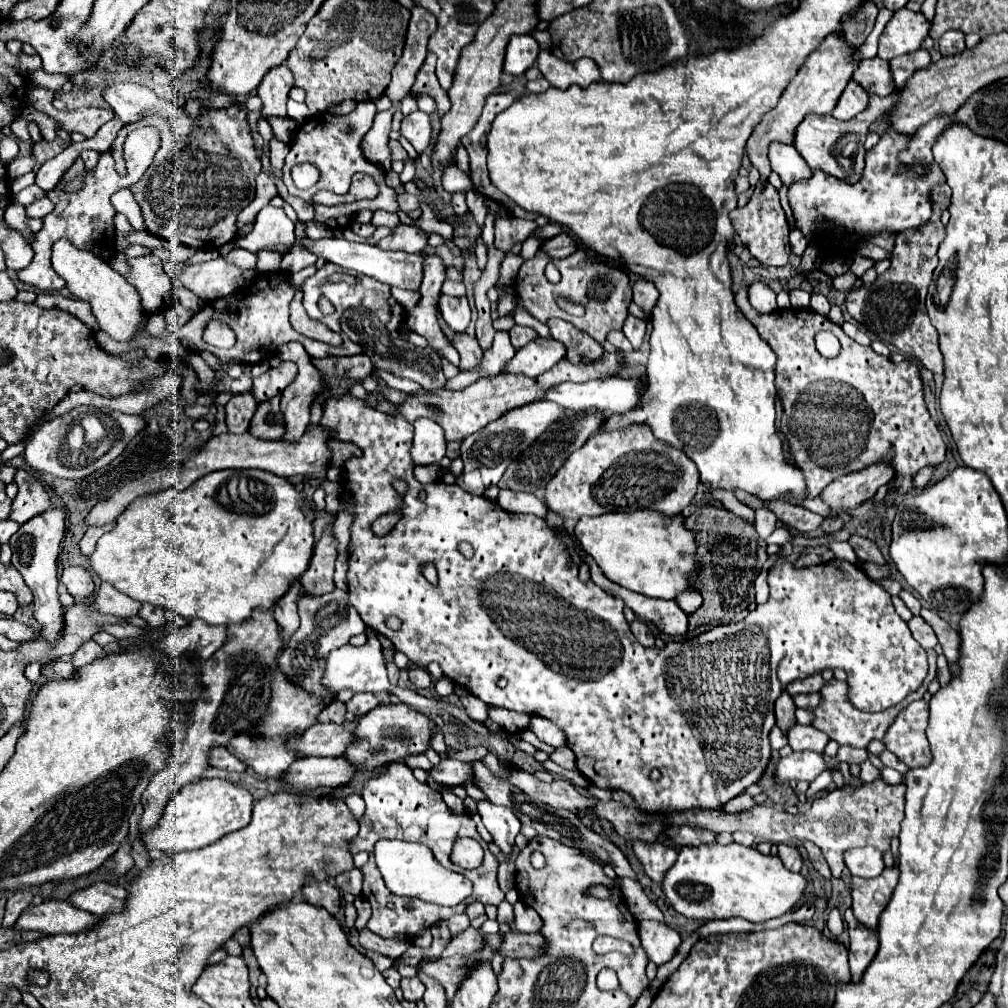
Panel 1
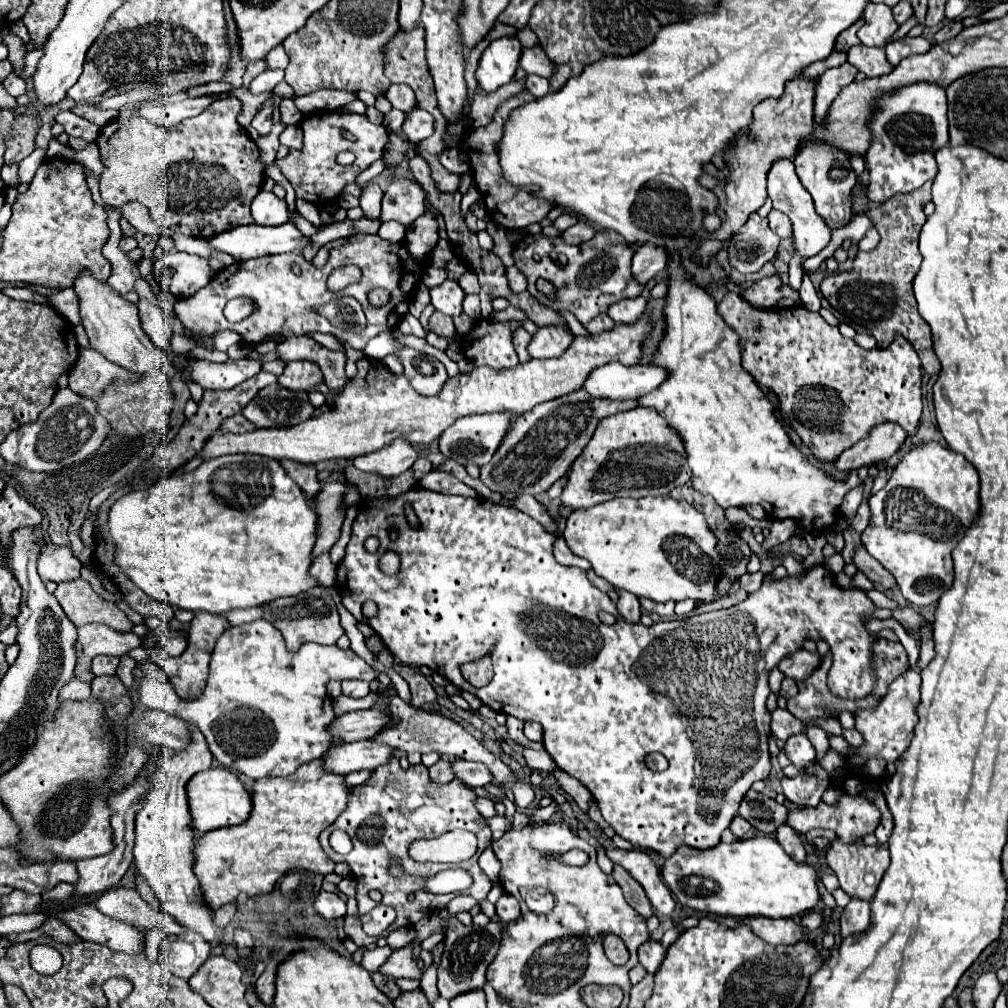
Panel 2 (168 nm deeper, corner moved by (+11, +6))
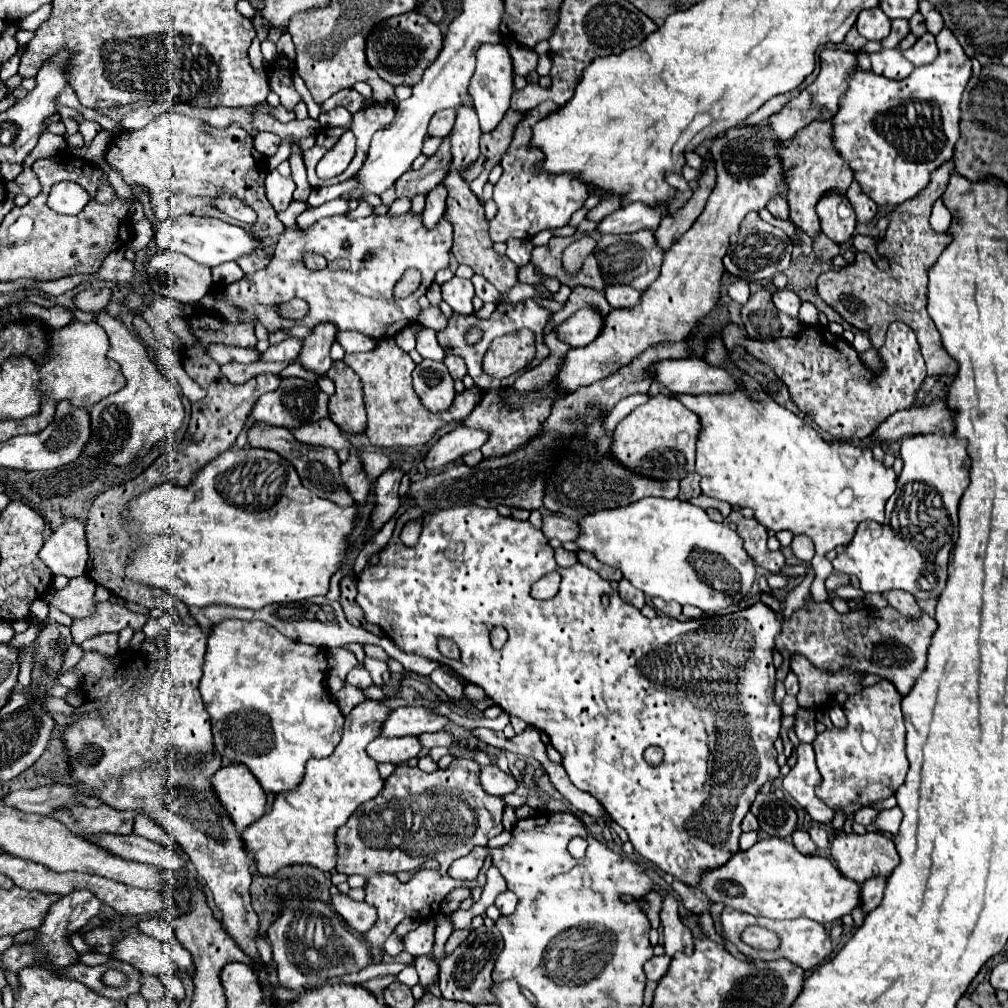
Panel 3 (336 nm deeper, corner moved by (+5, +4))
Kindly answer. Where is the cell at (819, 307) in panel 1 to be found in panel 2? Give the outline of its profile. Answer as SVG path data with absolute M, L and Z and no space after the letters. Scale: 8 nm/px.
M777 159L777 161L773 161L773 165L771 165L769 173L767 173L767 189L769 189L769 197L773 199L773 207L777 211L785 213L791 219L791 223L793 223L795 257L789 263L789 285L793 285L795 289L799 289L801 281L803 281L801 257L817 255L823 247L827 247L829 241L831 241L831 227L827 225L827 221L821 215L817 215L815 201L813 201L813 197L809 197L809 191L799 181L791 159Z

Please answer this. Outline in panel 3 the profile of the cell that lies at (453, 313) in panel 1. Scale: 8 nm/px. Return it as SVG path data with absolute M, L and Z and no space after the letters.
M453 277L451 281L443 283L441 289L443 289L443 299L453 307L455 313L463 313L463 315L473 313L475 289L473 289L473 283L469 279Z

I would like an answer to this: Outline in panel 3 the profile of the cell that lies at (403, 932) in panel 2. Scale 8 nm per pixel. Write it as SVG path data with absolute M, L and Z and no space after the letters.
M425 955L417 957L416 959L414 966L419 975L419 985L427 993L429 987L439 981L439 977L437 977L437 965L435 965L435 961L428 960L429 958Z

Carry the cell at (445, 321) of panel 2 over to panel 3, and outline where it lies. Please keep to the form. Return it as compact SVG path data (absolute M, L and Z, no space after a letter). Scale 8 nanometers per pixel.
M431 305L431 307L427 307L427 309L421 309L417 323L439 331L443 325L447 325L447 317L441 313L439 307L433 307L433 305Z

